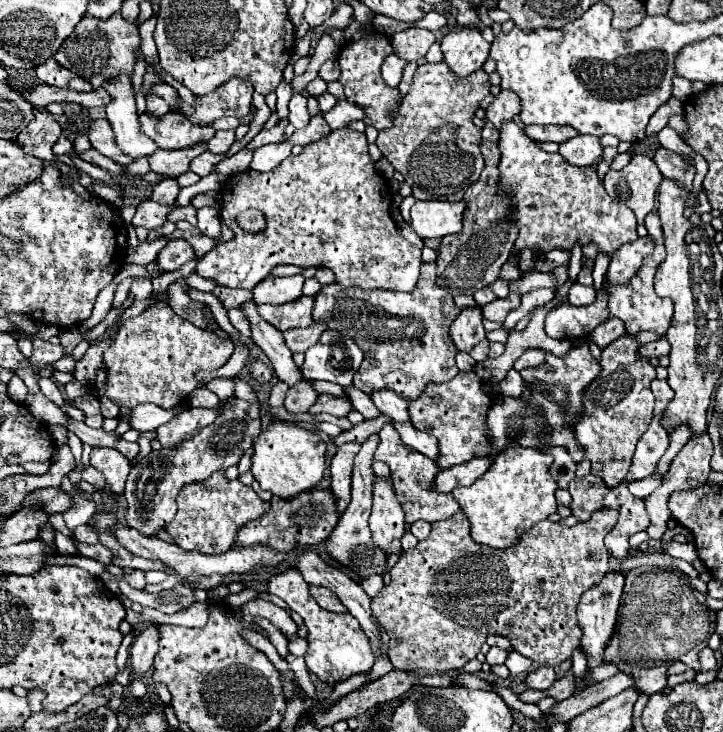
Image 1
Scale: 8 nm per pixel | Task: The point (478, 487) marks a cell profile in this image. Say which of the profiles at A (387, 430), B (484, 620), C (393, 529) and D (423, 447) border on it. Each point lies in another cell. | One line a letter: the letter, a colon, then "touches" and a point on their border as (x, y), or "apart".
A: touches (456, 501)
B: touches (488, 545)
C: apart
D: apart

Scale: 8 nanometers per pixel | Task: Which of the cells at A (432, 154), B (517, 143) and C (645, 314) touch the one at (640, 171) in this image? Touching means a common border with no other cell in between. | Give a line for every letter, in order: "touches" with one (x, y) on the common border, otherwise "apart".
A: apart
B: touches (620, 202)
C: touches (647, 214)

